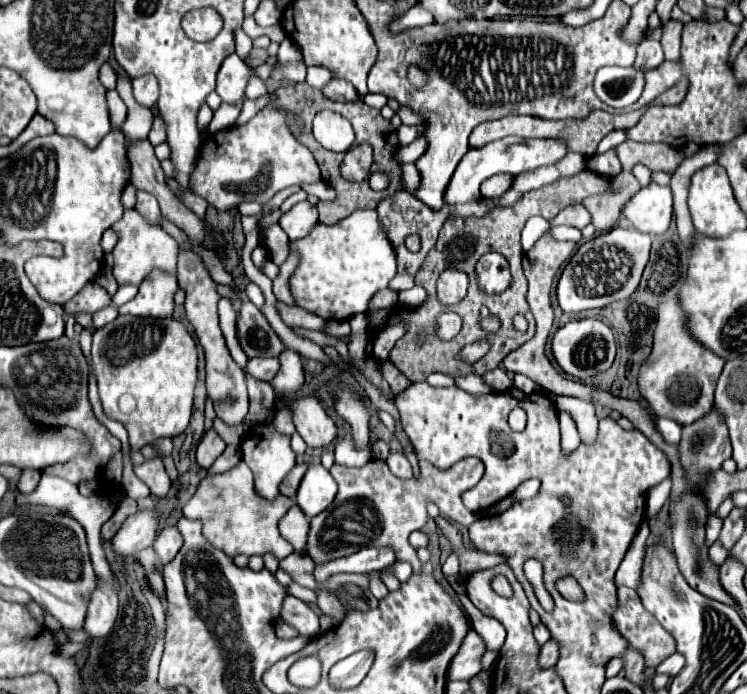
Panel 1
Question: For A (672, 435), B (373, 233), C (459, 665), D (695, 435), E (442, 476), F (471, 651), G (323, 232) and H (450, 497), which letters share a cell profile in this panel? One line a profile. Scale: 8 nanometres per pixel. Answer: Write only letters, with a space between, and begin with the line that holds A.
A
B G
C F
D
E H

